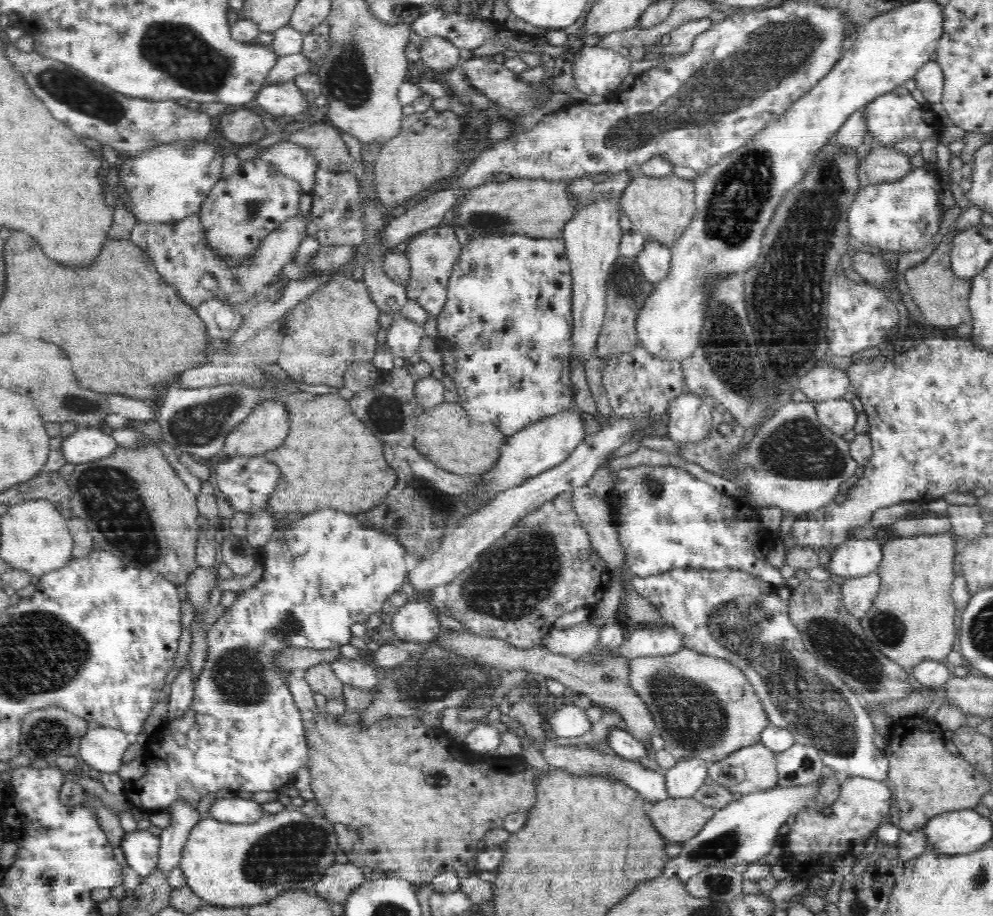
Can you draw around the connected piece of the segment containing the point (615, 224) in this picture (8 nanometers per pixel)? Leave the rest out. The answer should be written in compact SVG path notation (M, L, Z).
M600 198L578 209L563 228L562 239L565 241L572 275L573 332L570 338L573 352L570 352L570 358L578 359L582 364L595 354L595 344L604 324L607 276L621 255L619 246L625 233L620 230L620 208L614 198Z

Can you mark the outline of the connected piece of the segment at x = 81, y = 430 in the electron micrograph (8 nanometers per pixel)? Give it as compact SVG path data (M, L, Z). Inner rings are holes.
M79 427L77 431L63 439L60 451L70 464L82 464L112 455L118 449L114 436L106 434L100 427Z

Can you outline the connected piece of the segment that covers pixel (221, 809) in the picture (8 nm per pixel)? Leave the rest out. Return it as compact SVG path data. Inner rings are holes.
M236 796L232 798L217 799L210 806L209 816L225 823L249 823L258 820L264 815L262 807L252 799L244 799Z

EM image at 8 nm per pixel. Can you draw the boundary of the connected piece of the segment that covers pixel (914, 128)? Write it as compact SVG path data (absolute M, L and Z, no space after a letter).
M904 85L878 96L865 108L867 130L875 144L881 146L893 146L908 137L923 141L936 136L941 129L939 116L931 110L929 104L918 104Z

